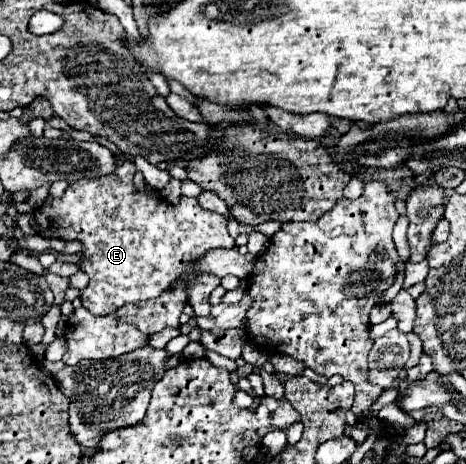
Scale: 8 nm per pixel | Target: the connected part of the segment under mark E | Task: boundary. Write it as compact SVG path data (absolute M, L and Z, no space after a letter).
M116 159L116 171L112 175L102 175L96 179L80 179L70 183L62 197L48 197L36 211L34 219L38 223L38 233L44 239L62 239L62 241L80 241L80 261L78 269L88 275L88 285L82 289L82 305L94 315L110 315L126 303L136 303L162 295L166 289L172 289L176 279L188 279L188 305L192 305L194 315L208 315L210 293L220 285L220 277L212 273L194 273L194 261L206 255L212 249L232 249L236 247L234 239L226 231L226 217L206 211L192 197L182 197L176 205L166 203L158 193L138 191L132 183L136 167L132 161Z

